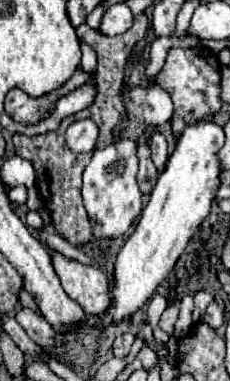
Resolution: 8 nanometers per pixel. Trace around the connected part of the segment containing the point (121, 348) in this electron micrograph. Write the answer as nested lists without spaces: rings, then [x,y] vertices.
[[[126,331],[126,333],[122,333],[120,337],[116,337],[116,341],[114,341],[114,345],[112,345],[114,355],[116,355],[116,357],[126,355],[128,349],[130,349],[130,345],[134,343],[134,339],[136,339],[136,335],[134,335],[132,331]]]

